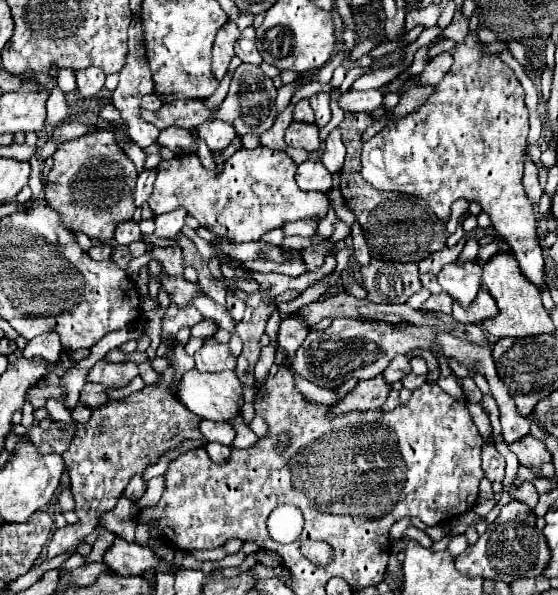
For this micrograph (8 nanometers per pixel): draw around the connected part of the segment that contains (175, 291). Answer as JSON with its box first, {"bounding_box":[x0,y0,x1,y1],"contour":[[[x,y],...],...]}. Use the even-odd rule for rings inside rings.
{"bounding_box":[160,276,204,308],"contour":[[[166,276],[166,278],[162,278],[160,282],[162,282],[164,290],[170,294],[170,300],[176,302],[178,308],[192,306],[192,300],[194,300],[194,298],[204,296],[204,292],[202,292],[202,288],[200,288],[198,282],[190,282],[190,280],[186,280],[186,278],[182,278],[182,276],[178,276],[178,278]]]}

